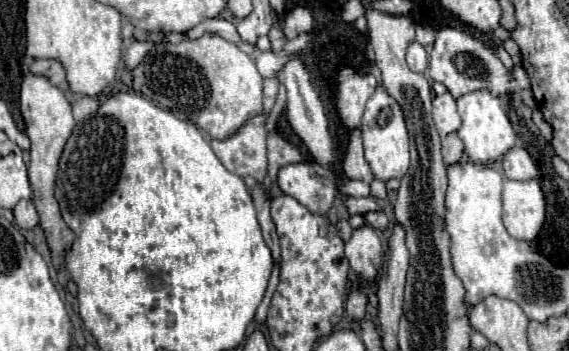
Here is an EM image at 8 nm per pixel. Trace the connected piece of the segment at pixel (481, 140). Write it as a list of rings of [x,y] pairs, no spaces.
[[[475,90],[469,94],[463,94],[457,98],[457,110],[463,118],[463,124],[459,128],[459,138],[465,144],[465,154],[479,164],[491,164],[501,160],[501,156],[515,146],[517,134],[509,122],[507,110],[501,102],[501,98],[493,96],[489,90]]]

